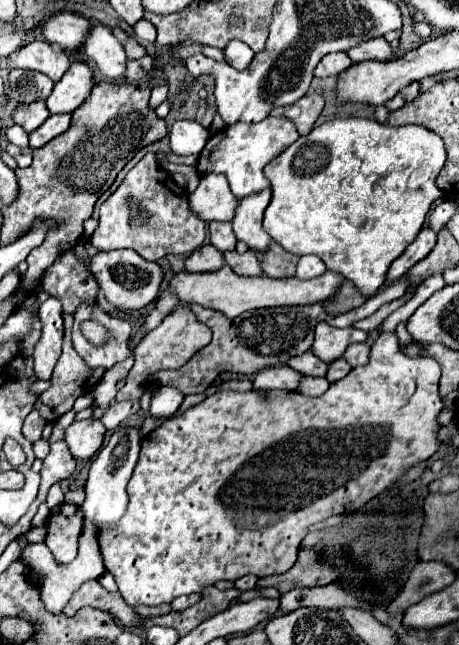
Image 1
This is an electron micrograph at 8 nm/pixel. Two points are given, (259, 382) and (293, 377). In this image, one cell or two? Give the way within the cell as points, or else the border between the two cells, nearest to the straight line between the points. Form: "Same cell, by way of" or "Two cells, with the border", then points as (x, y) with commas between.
Same cell, by way of (276, 381)

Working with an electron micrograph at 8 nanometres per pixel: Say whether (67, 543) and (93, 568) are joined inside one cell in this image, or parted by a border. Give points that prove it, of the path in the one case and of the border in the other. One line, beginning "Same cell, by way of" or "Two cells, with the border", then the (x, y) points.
Two cells, with the border (44, 543), (57, 562), (61, 564), (72, 562), (78, 554), (84, 517)

